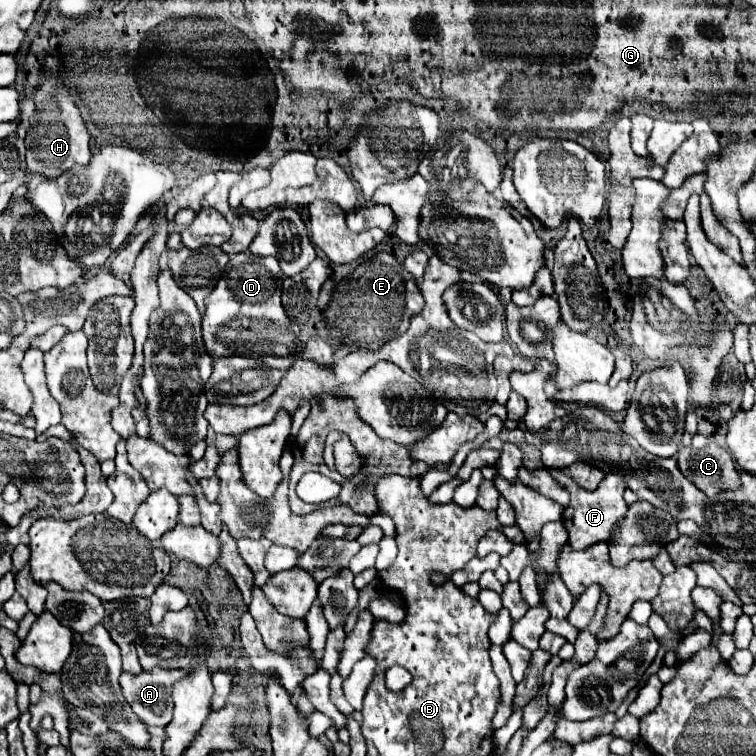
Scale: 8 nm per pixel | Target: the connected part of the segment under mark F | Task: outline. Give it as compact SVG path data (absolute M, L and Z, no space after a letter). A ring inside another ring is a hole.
M549 470L550 474L562 486L569 490L571 502L563 512L563 524L567 528L567 543L575 550L585 550L585 546L591 546L595 542L611 542L615 526L623 520L623 514L627 512L627 502L623 500L623 492L627 488L625 480L619 474L607 474L603 482L597 486L597 490L589 492L579 488L575 481L566 476L561 470Z

